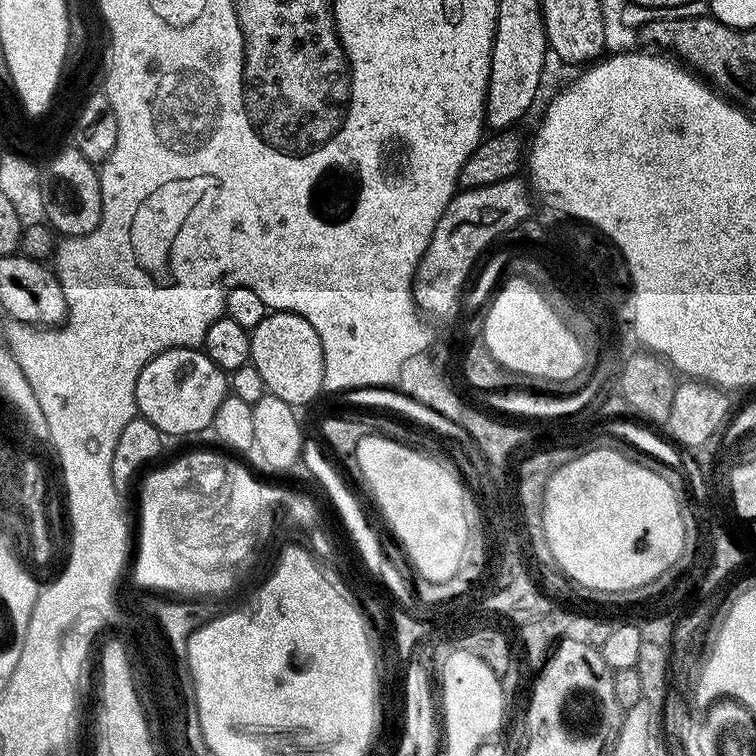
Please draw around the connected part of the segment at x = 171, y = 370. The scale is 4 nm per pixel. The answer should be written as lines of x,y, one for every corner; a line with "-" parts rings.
199,347
171,348
158,354
138,374
136,383
136,412
145,416
165,436
192,436
195,432
207,433
212,426
218,406
222,406
225,396
230,392
230,380
221,368
214,366
210,358

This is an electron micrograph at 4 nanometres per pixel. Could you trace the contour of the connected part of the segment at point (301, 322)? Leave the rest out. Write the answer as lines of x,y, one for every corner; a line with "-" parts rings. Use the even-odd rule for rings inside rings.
269,311
268,316
262,318
262,322
258,322
256,328
251,329
250,335
252,338
250,342
250,350
252,351
250,363
258,370
258,374
262,374
262,382
266,382
269,396
277,396
282,398
282,402
301,406
300,404
310,403
319,392
325,391
322,338
318,334
318,330
314,330
314,326
310,326
310,322
306,322
306,318
302,318
293,312

